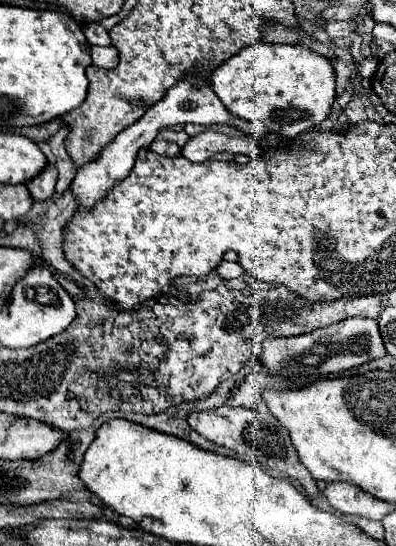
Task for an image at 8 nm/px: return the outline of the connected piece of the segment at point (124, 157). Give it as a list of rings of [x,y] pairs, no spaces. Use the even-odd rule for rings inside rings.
[[[188,77],[186,81],[178,81],[172,89],[168,89],[168,93],[162,97],[162,101],[152,105],[134,125],[120,131],[120,135],[116,135],[116,139],[112,139],[112,143],[106,143],[104,151],[100,151],[100,155],[96,159],[84,163],[84,167],[80,167],[76,171],[76,177],[70,185],[70,191],[76,197],[78,209],[88,211],[96,203],[106,199],[106,195],[108,195],[108,191],[112,191],[114,183],[126,179],[126,175],[132,171],[134,161],[136,161],[136,153],[142,147],[150,147],[158,129],[172,127],[172,125],[186,125],[186,123],[200,123],[200,125],[224,123],[224,125],[236,127],[244,135],[250,135],[252,139],[264,139],[264,135],[268,135],[268,129],[262,123],[256,123],[256,121],[252,123],[252,121],[244,121],[244,119],[236,119],[234,115],[228,115],[226,107],[220,103],[218,95],[208,85],[192,81],[192,77]]]

